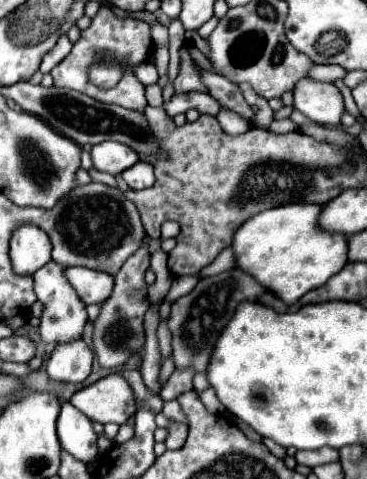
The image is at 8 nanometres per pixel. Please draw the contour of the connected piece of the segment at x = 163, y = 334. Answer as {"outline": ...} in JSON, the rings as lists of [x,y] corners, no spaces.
{"outline":[[[166,321],[158,325],[158,349],[160,349],[160,361],[170,357],[170,331],[166,329]]]}

